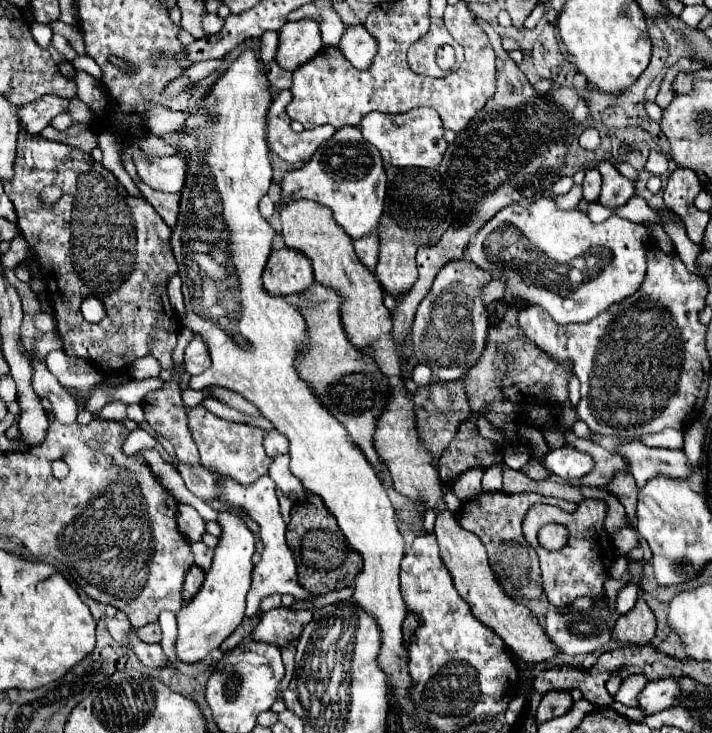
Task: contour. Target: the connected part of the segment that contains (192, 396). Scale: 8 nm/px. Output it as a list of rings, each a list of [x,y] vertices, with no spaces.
[[[187,388],[187,390],[183,390],[183,392],[181,392],[183,404],[185,404],[187,408],[199,406],[199,402],[201,402],[205,396],[207,396],[207,392],[205,392],[205,390],[191,390],[191,388]]]

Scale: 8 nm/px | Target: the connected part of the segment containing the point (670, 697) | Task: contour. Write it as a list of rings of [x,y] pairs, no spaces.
[[[665,678],[665,680],[647,682],[643,692],[639,694],[639,706],[643,714],[655,714],[677,706],[679,698],[681,698],[679,684],[673,678]]]

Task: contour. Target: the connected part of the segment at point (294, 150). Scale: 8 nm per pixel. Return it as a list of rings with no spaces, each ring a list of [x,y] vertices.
[[[281,90],[271,104],[269,110],[269,130],[267,142],[269,148],[287,164],[303,166],[321,146],[321,142],[329,140],[335,134],[333,126],[317,126],[313,130],[305,130],[301,134],[293,132],[291,118],[287,116],[287,98],[291,98],[291,90]]]

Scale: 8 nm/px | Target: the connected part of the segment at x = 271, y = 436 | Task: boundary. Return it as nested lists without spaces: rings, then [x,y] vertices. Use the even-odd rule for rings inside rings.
[[[269,430],[265,432],[265,452],[275,458],[279,454],[287,454],[289,452],[289,440],[277,432],[277,430]]]

